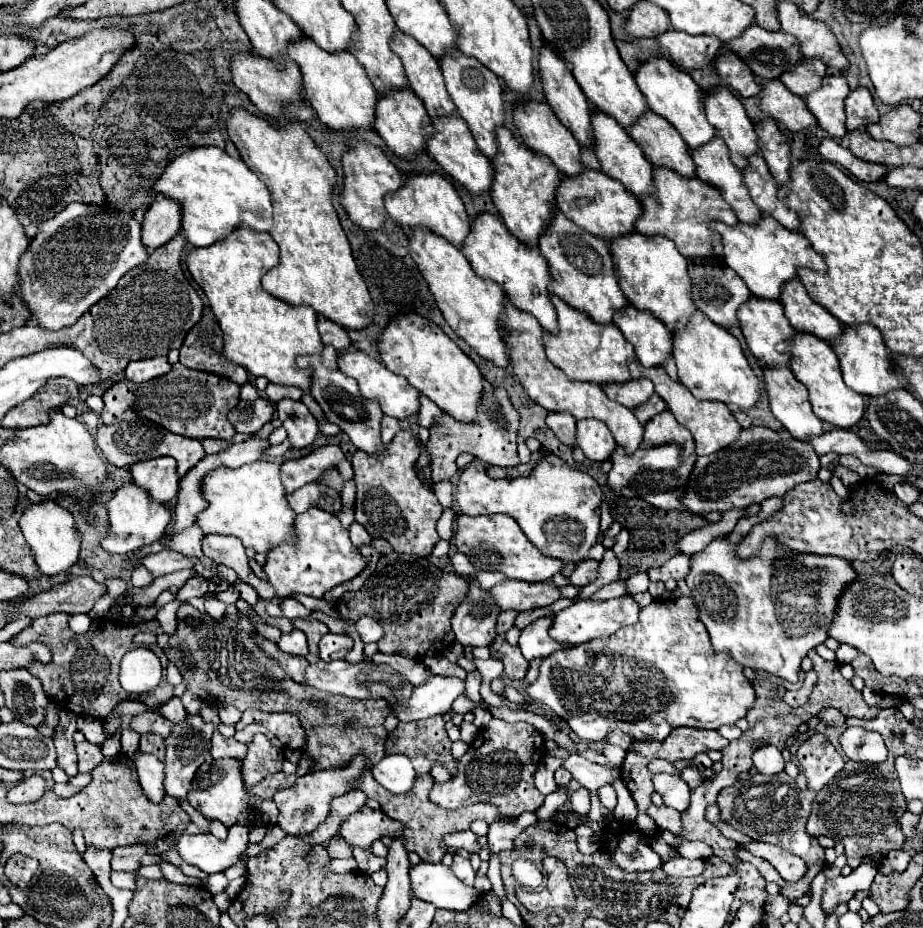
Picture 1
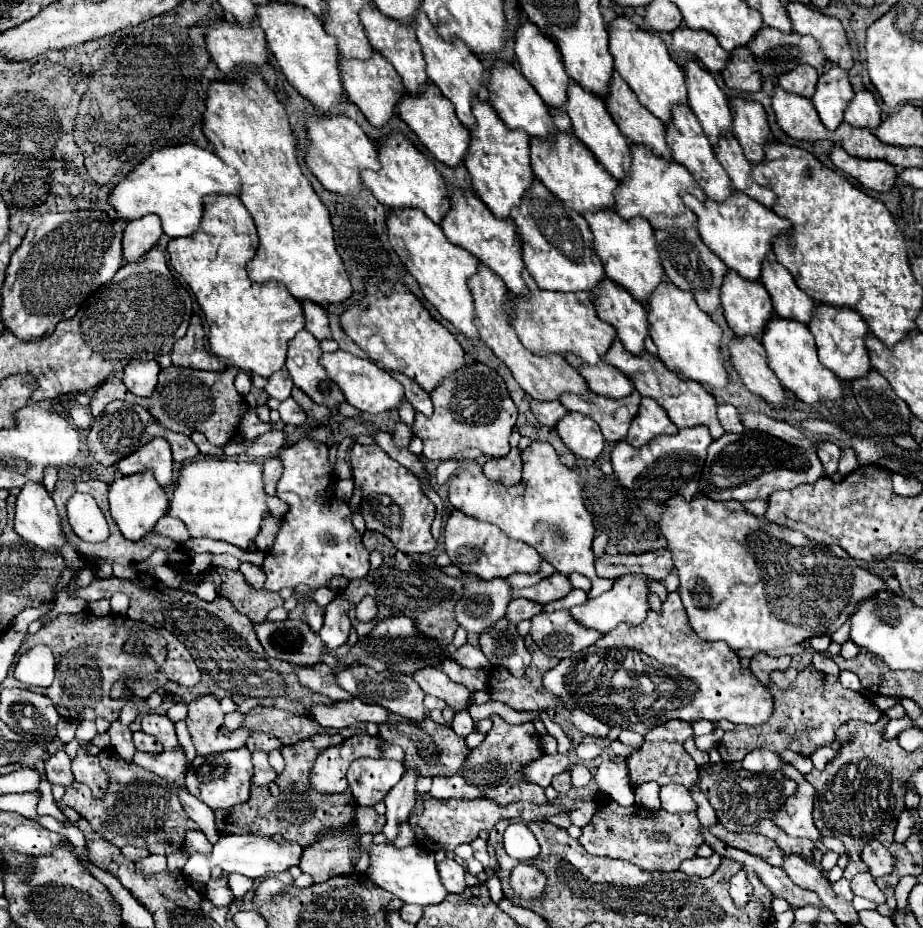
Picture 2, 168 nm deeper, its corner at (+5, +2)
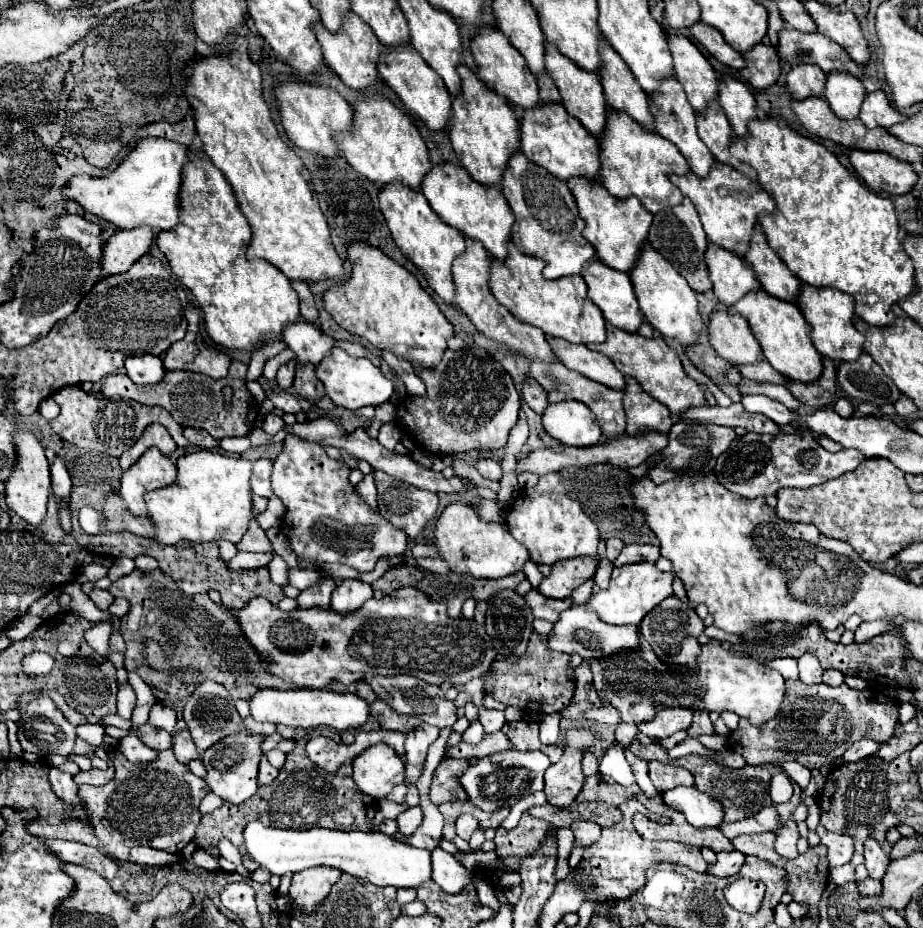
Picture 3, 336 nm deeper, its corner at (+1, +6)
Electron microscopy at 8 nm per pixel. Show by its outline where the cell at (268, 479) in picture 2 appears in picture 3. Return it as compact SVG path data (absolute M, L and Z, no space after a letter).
M256 460L254 466L252 466L252 492L256 496L264 496L264 498L270 498L274 492L272 492L272 486L270 486L270 476L272 476L272 460Z

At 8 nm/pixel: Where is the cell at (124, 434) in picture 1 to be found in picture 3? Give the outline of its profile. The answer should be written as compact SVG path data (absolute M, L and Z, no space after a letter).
M78 386L62 388L60 392L54 392L52 398L62 408L60 414L56 416L56 420L52 420L54 432L60 438L64 438L64 440L68 440L68 442L72 442L80 448L98 450L102 454L118 458L118 456L122 456L122 452L132 448L132 444L136 444L138 436L142 436L144 428L154 424L154 422L162 424L172 434L178 448L188 446L188 440L182 434L182 426L176 424L172 420L170 412L166 412L160 406L146 406L146 404L140 404L140 402L134 402L134 400L128 400L128 398L108 398L108 400L104 400L104 398L96 398L92 394L86 394Z

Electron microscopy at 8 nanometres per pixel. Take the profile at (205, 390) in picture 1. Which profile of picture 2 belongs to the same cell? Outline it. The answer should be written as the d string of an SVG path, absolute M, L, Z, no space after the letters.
M170 366L160 372L160 382L150 398L132 396L132 392L128 392L124 382L120 380L120 374L114 374L104 384L100 384L100 388L96 388L96 392L92 394L90 398L92 416L100 416L106 404L112 400L128 400L128 402L144 406L152 416L156 416L156 420L164 428L186 434L186 436L198 430L208 438L210 444L222 448L238 434L238 424L248 410L246 398L240 396L234 388L236 374L238 374L238 368L234 366L228 366L224 372L202 372L192 368Z

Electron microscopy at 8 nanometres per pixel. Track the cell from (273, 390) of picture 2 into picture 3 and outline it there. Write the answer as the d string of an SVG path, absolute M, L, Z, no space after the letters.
M290 360L288 364L284 364L280 370L278 370L278 376L276 376L276 382L282 390L290 390L292 388L292 380L294 380L294 372L296 372L296 362Z

